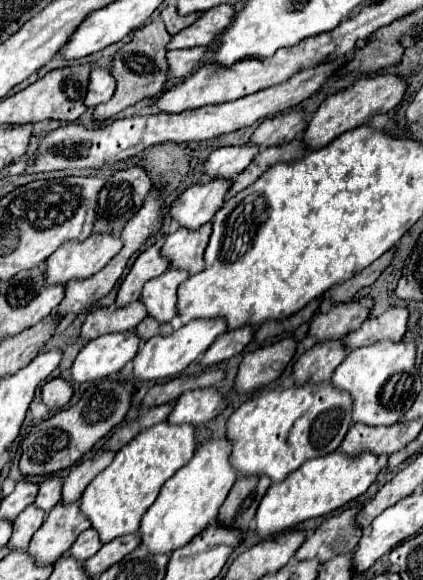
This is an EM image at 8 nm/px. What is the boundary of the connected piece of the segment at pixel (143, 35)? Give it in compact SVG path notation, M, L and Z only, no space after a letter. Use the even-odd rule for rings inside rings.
M153 19L151 23L135 29L133 39L127 45L123 45L113 57L113 67L109 73L113 75L117 87L115 87L113 97L107 103L95 107L95 119L101 119L101 121L109 119L109 117L117 115L119 111L123 111L125 107L135 105L141 99L161 95L163 85L167 81L167 75L165 75L165 53L167 53L165 43L169 43L169 39L171 39L171 35L167 33L161 19Z

